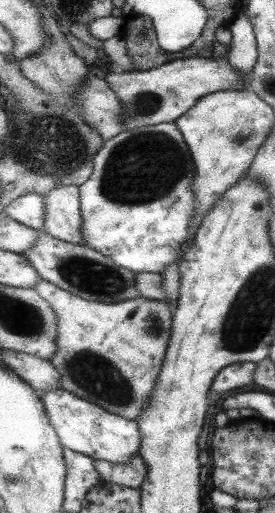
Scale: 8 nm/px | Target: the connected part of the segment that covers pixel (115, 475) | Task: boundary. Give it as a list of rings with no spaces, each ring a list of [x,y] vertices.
[[[141,455],[133,458],[127,464],[113,464],[105,460],[97,460],[95,467],[97,467],[99,475],[107,482],[139,490],[143,488],[149,474],[147,461]]]

